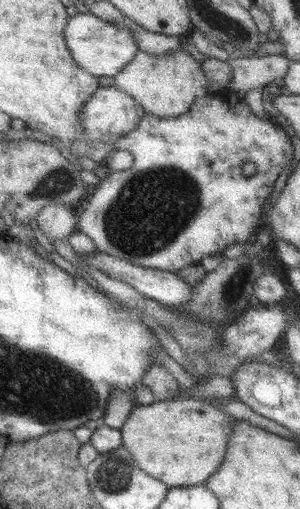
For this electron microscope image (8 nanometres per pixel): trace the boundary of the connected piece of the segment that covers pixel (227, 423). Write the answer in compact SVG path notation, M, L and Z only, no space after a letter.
M192 397L169 401L156 400L149 405L140 404L132 411L127 426L122 428L124 446L132 452L142 469L171 488L204 485L226 458L228 437L232 434L234 422L236 420L225 414L222 409L206 405L203 400L195 400Z

